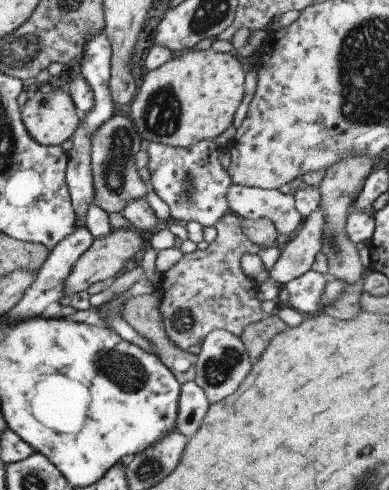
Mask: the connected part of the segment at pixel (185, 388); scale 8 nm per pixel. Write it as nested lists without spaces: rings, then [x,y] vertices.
[[[191,381],[182,386],[182,404],[179,410],[178,432],[185,436],[195,436],[201,428],[212,403],[209,401],[205,390]]]

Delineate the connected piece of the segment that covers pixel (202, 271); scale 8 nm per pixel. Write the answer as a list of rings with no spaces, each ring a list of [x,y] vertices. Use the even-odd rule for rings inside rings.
[[[231,211],[225,218],[221,218],[221,222],[217,222],[216,230],[218,232],[216,239],[208,244],[206,249],[184,254],[180,261],[164,272],[160,282],[160,309],[171,342],[196,352],[203,348],[203,342],[207,336],[216,329],[227,330],[242,338],[251,324],[267,317],[266,313],[261,310],[261,300],[257,298],[257,290],[255,290],[257,286],[241,268],[241,254],[253,250],[253,242],[243,231],[243,219]]]

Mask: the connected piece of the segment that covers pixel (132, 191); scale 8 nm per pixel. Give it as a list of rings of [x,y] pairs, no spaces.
[[[113,116],[93,132],[92,172],[95,184],[95,205],[107,214],[123,212],[131,200],[145,200],[147,188],[135,166],[135,154],[146,147],[135,124],[125,116]]]

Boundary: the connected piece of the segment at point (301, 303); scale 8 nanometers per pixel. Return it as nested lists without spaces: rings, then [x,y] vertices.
[[[313,270],[289,282],[285,287],[290,294],[289,305],[303,316],[319,312],[319,296],[327,284],[327,276]]]

